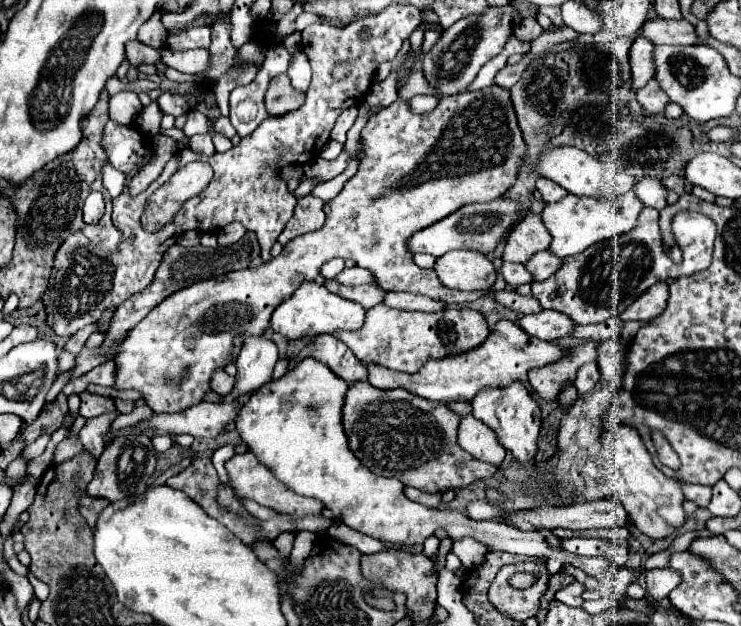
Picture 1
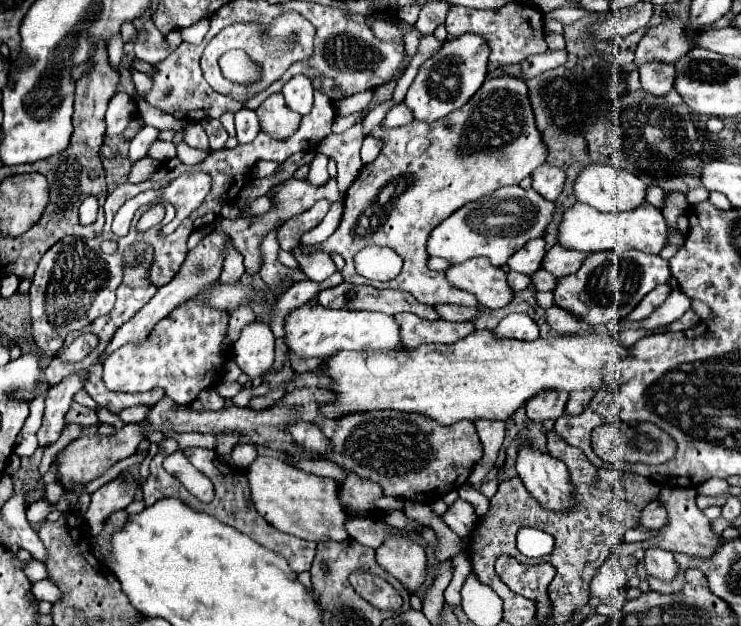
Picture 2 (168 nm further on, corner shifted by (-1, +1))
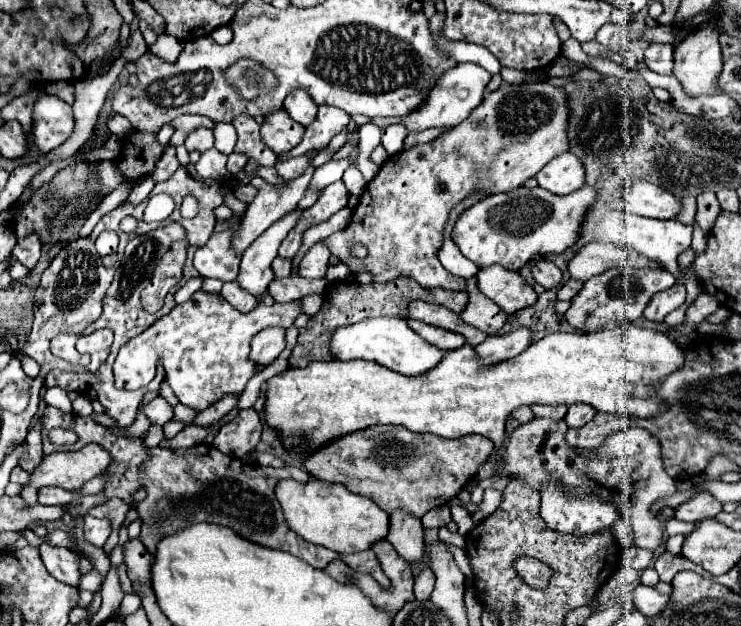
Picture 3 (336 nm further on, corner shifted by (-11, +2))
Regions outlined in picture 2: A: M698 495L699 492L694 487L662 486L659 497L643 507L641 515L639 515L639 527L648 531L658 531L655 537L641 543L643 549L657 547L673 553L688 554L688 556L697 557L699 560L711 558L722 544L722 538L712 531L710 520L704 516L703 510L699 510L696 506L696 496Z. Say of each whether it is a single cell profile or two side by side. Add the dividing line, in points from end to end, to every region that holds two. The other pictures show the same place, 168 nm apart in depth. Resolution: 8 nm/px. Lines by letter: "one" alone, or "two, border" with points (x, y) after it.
A: two, border (658, 498), (658, 501), (666, 511), (666, 522), (658, 531)

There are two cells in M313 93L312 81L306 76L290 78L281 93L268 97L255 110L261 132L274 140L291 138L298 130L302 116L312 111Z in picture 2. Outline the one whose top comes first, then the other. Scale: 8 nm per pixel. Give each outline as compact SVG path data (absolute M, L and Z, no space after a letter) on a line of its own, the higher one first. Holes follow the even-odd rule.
M297 75L284 84L281 96L284 97L287 108L305 116L312 111L313 93L312 81L306 76Z
M281 93L268 97L255 112L261 132L279 141L291 138L298 130L302 118L287 108Z

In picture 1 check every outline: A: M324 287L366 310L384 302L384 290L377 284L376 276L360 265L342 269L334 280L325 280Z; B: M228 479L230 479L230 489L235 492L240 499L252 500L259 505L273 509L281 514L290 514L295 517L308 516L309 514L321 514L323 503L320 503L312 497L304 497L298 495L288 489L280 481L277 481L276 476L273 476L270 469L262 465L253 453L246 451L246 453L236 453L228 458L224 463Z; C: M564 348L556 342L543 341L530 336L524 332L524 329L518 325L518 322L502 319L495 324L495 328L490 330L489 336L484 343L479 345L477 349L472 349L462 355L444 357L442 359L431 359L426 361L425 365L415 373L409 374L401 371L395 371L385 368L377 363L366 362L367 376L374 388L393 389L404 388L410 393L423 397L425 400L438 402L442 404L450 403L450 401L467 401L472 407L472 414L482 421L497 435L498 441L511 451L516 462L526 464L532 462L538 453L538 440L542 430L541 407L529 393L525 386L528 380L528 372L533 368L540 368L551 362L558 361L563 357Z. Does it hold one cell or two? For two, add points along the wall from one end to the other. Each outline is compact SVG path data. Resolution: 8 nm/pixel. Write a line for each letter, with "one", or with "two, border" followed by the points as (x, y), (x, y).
A: two, border (334, 280), (350, 285), (376, 284)
B: one
C: two, border (524, 381), (515, 379), (504, 386), (483, 388), (475, 394), (470, 402)

